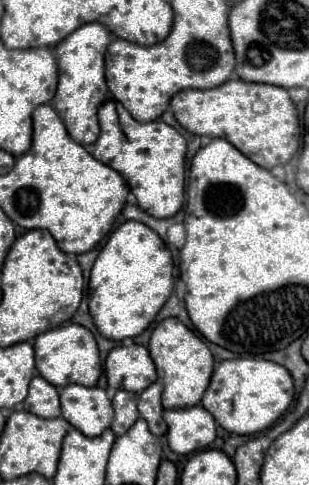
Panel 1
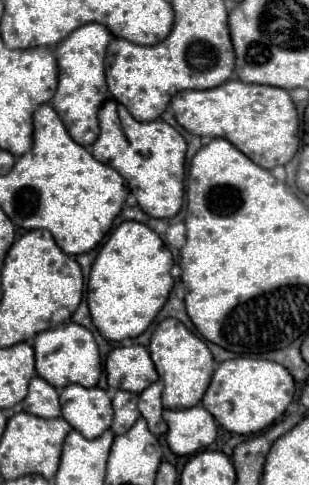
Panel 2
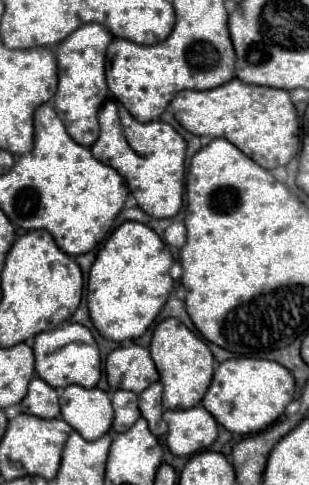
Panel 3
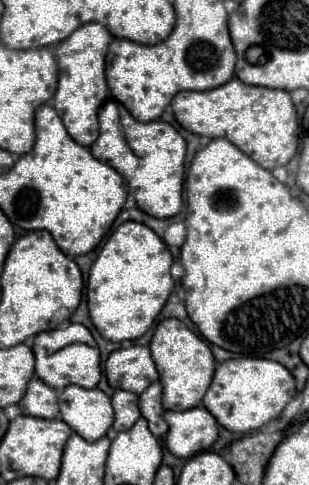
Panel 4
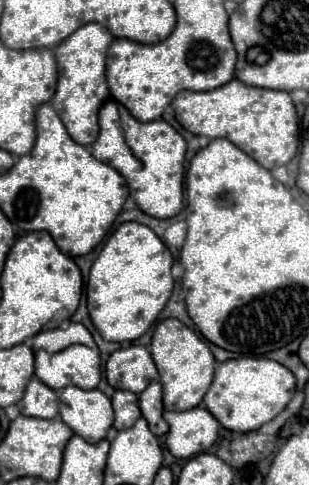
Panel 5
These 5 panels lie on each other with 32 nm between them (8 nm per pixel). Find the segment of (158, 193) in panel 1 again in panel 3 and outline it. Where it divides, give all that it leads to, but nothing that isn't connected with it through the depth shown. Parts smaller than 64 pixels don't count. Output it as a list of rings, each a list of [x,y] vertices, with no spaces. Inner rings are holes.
[[[106,100],[98,112],[100,136],[92,144],[92,156],[120,172],[138,206],[152,218],[172,218],[182,208],[184,194],[184,154],[187,143],[166,122],[138,122],[122,110],[116,100]]]

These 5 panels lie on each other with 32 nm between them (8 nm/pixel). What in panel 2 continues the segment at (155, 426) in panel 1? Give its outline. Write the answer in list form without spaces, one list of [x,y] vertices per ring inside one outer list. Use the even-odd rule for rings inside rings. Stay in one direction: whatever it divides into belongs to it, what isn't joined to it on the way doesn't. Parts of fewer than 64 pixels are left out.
[[[160,380],[150,384],[138,398],[138,410],[142,414],[142,418],[148,422],[148,428],[154,436],[162,436],[168,428],[164,424],[164,418],[162,418],[162,402],[160,402],[160,396],[162,396],[162,384]]]

